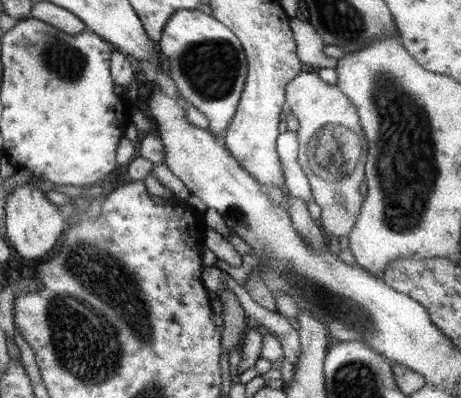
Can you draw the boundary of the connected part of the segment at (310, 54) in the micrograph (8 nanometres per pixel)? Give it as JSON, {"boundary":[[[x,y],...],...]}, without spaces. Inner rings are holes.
{"boundary":[[[290,18],[288,25],[293,33],[295,54],[300,63],[319,69],[337,66],[339,61],[336,58],[329,58],[322,52],[324,46],[322,40],[310,24]]]}

